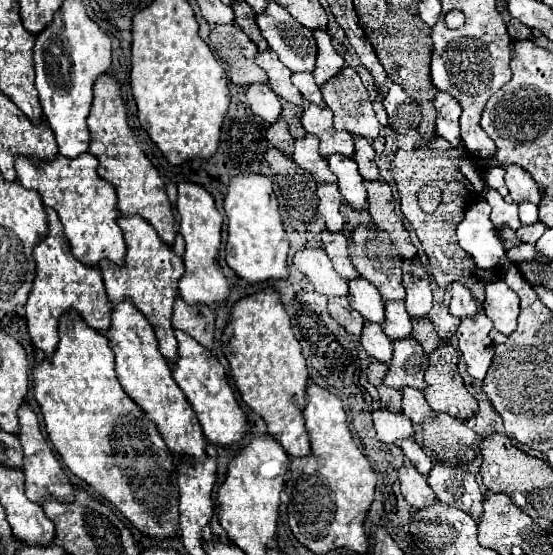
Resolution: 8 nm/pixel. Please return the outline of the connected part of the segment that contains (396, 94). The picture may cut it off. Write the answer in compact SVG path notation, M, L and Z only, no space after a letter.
M392 84L382 102L398 102L398 114L400 114L400 110L406 110L404 104L402 104L402 108L400 108L400 102L414 102L414 100L412 100L406 92L402 92L402 88L398 88L398 84Z

